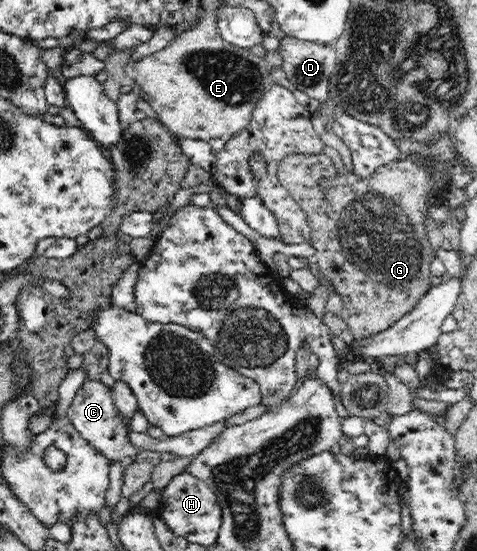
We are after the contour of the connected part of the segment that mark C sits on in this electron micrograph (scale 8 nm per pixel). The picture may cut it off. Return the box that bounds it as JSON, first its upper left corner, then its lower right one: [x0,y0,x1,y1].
[66,379,141,483]

